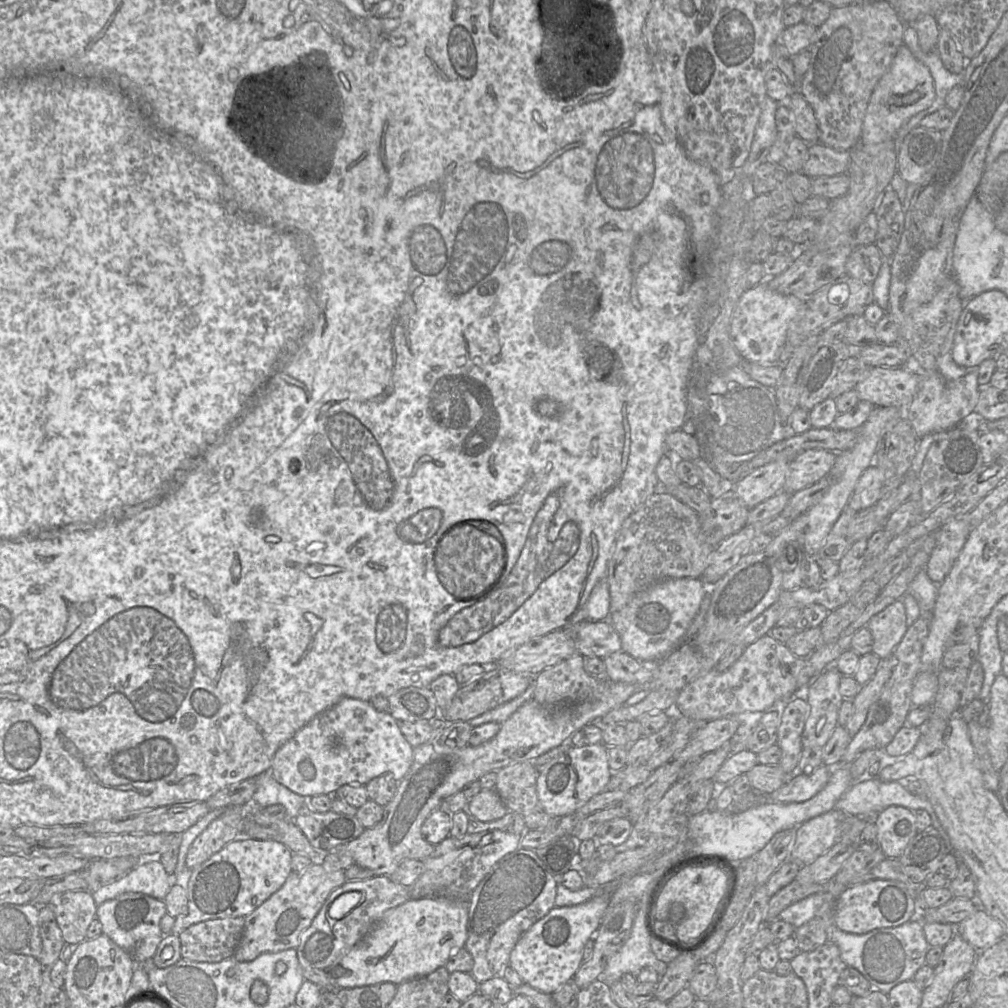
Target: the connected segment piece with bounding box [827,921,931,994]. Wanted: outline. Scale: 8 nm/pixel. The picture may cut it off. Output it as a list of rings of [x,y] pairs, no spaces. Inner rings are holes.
[[[908,921],[897,927],[878,928],[857,935],[840,930],[834,923],[828,928],[828,939],[840,950],[841,959],[847,966],[857,969],[872,985],[885,994],[906,980],[913,979],[916,972],[926,964],[926,953],[931,945],[927,942],[923,922]]]

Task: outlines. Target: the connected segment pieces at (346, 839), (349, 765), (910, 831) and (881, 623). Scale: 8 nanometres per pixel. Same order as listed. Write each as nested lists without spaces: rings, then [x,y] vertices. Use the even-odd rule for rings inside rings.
[[[309,803],[301,807],[294,824],[314,848],[329,852],[356,839],[365,830],[355,815],[335,813],[332,810],[315,812]]]
[[[343,697],[336,704],[315,715],[276,751],[270,772],[282,785],[307,799],[329,794],[345,784],[367,784],[371,779],[390,775],[400,781],[413,762],[413,747],[403,736],[399,724],[389,712],[377,711],[369,701]],[[309,760],[315,768],[315,776],[307,780],[299,771],[299,763]]]
[[[889,806],[875,817],[877,842],[888,858],[899,858],[918,834],[914,812],[903,806]]]
[[[902,599],[894,601],[872,616],[865,626],[872,634],[872,653],[881,660],[893,654],[909,626]]]

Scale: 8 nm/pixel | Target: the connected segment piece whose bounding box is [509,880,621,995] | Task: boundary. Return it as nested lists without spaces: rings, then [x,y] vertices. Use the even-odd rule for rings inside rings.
[[[616,880],[600,887],[602,892],[584,903],[554,906],[521,936],[510,954],[509,966],[525,984],[552,995],[573,979],[583,962],[583,948],[588,940],[593,939],[609,906],[611,892],[620,882],[621,880]]]

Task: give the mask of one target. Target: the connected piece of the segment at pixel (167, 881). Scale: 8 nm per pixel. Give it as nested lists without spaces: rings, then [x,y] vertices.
[[[161,861],[139,863],[120,879],[97,889],[92,896],[97,906],[125,892],[139,892],[164,900],[174,884],[174,877],[165,871]]]

